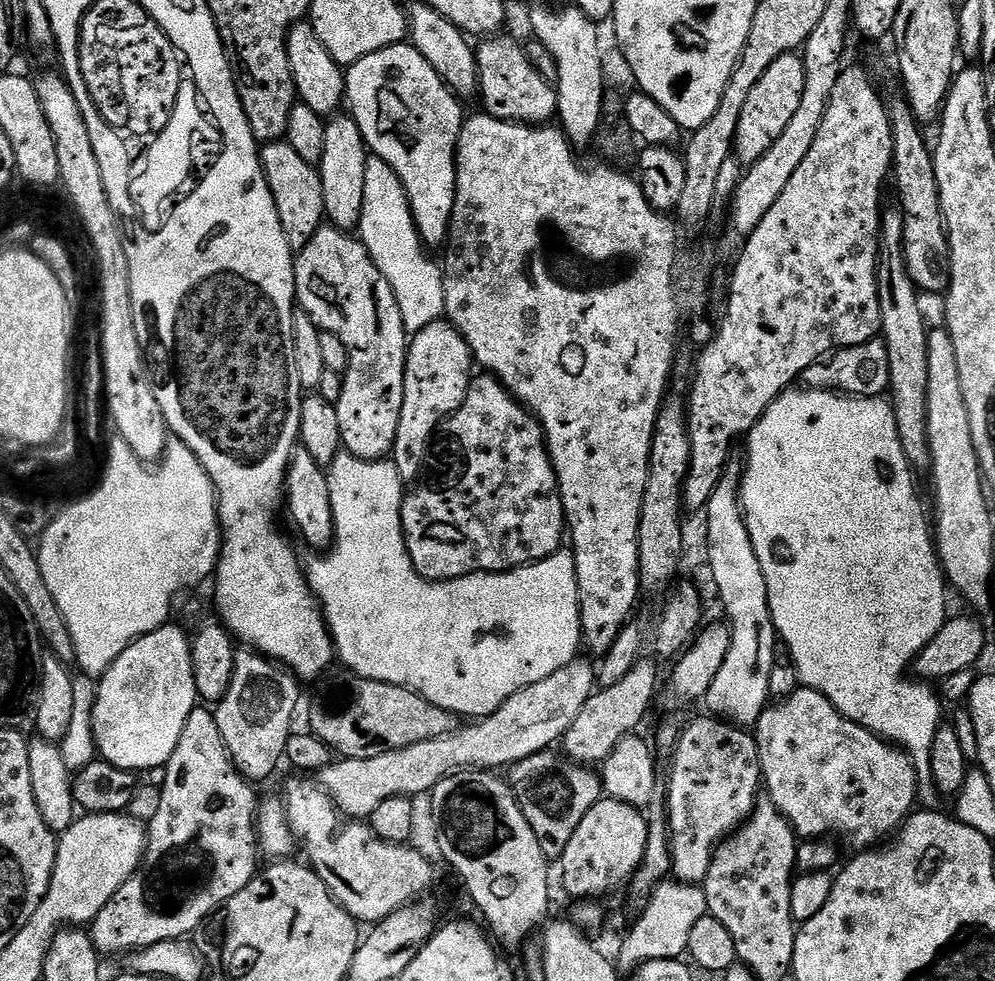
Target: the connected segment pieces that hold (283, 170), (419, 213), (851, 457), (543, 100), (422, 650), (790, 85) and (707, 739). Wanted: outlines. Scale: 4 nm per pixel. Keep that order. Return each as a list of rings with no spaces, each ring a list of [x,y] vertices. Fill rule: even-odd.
[[[287,142],[263,145],[260,161],[266,174],[266,182],[270,186],[270,194],[274,196],[274,206],[278,206],[278,218],[282,222],[286,242],[290,242],[293,253],[301,252],[306,242],[310,242],[310,238],[318,234],[326,220],[322,202],[322,178],[317,165],[305,162],[294,151],[294,146]]]
[[[408,42],[378,50],[366,58],[362,58],[358,63],[351,65],[346,72],[346,104],[347,107],[352,107],[350,115],[362,130],[362,138],[368,146],[369,153],[378,157],[382,162],[386,162],[390,166],[390,170],[394,170],[394,174],[398,174],[398,178],[404,187],[404,193],[408,196],[408,205],[412,210],[412,216],[415,218],[417,231],[425,245],[443,245],[448,239],[448,225],[452,223],[452,211],[456,201],[456,147],[466,119],[466,111],[464,112],[463,106],[459,103],[463,104],[456,93],[445,84],[443,78],[436,73],[434,66],[430,66],[430,62],[426,62],[426,58],[422,58],[422,54],[418,54],[418,50]]]
[[[796,391],[782,393],[748,433],[748,465],[743,465],[740,477],[740,507],[744,510],[746,530],[750,530],[750,542],[754,542],[754,554],[758,554],[758,562],[766,578],[768,605],[777,637],[782,641],[783,647],[784,644],[788,647],[787,655],[796,667],[796,673],[800,675],[801,685],[821,692],[848,720],[861,724],[866,730],[881,736],[888,743],[903,748],[905,754],[911,758],[916,771],[919,795],[933,795],[930,746],[942,723],[942,701],[931,683],[921,682],[916,678],[904,680],[904,671],[907,668],[909,671],[913,667],[921,650],[932,641],[934,634],[938,634],[938,630],[942,630],[949,615],[948,600],[944,597],[946,581],[944,570],[940,567],[940,557],[936,555],[934,547],[934,532],[930,527],[929,517],[928,520],[924,517],[924,508],[920,505],[920,496],[916,493],[915,482],[912,481],[914,470],[908,465],[902,442],[898,438],[894,410],[887,399],[879,396],[849,396],[838,391]]]
[[[504,35],[489,36],[481,43],[484,44],[481,48],[475,49],[480,79],[478,100],[484,103],[483,111],[512,124],[547,125],[551,121],[548,119],[557,115],[555,83],[544,78],[532,64],[524,53],[524,45],[520,40],[511,40]]]
[[[341,454],[327,469],[327,474],[330,502],[334,506],[336,543],[323,554],[317,555],[320,557],[312,565],[310,563],[307,565],[306,575],[313,596],[320,601],[320,606],[324,609],[324,621],[327,622],[328,631],[332,634],[332,643],[336,646],[339,663],[344,663],[349,673],[367,680],[377,680],[408,688],[411,692],[417,692],[422,698],[426,698],[434,706],[456,713],[457,717],[483,718],[500,709],[518,690],[534,682],[542,682],[542,678],[550,678],[554,670],[562,670],[562,666],[577,659],[579,652],[576,651],[581,651],[582,648],[580,595],[576,577],[576,560],[572,557],[571,551],[558,551],[550,558],[539,560],[536,564],[528,564],[524,568],[514,568],[511,572],[471,572],[468,576],[459,576],[457,580],[427,580],[418,574],[404,541],[400,507],[404,505],[406,484],[401,480],[391,459],[360,460],[356,456]]]
[[[800,54],[778,58],[778,62],[774,62],[766,74],[762,74],[758,86],[750,90],[750,99],[746,101],[738,122],[734,155],[741,165],[750,166],[758,162],[758,158],[762,158],[762,154],[766,154],[766,150],[770,150],[770,146],[782,138],[782,130],[790,126],[790,118],[794,118],[802,102],[802,86],[806,86],[806,70],[803,55]]]
[[[707,718],[708,720],[696,720],[687,729],[681,731],[680,739],[671,753],[672,773],[668,776],[668,796],[666,795],[666,811],[668,814],[668,841],[670,841],[670,854],[672,855],[671,875],[677,880],[683,880],[685,884],[703,885],[706,874],[710,870],[710,864],[716,854],[716,849],[748,819],[748,816],[756,809],[756,801],[762,792],[762,777],[760,774],[760,759],[758,758],[758,746],[755,735],[743,727],[727,723],[719,718]]]

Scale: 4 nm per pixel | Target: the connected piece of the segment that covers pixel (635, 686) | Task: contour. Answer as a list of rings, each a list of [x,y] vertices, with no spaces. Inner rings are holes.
[[[643,658],[634,665],[628,674],[616,686],[609,688],[601,688],[586,702],[586,706],[582,706],[582,714],[578,714],[578,718],[574,718],[574,726],[570,726],[570,730],[562,738],[563,755],[569,760],[576,761],[577,764],[585,766],[603,765],[604,759],[609,756],[618,746],[618,742],[622,742],[622,738],[633,735],[637,731],[636,728],[644,720],[644,715],[648,712],[648,707],[652,704],[652,699],[656,696],[656,664],[657,661],[652,658]]]

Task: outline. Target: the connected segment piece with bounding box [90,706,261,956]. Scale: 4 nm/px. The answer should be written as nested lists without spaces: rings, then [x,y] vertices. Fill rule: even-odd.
[[[197,706],[190,718],[186,718],[182,738],[178,738],[178,746],[162,775],[161,805],[146,828],[148,844],[144,862],[90,926],[92,942],[97,952],[104,956],[144,951],[157,942],[193,935],[258,874],[256,856],[259,857],[261,851],[256,835],[258,799],[252,789],[255,787],[232,763],[232,755],[226,750],[226,742],[222,742],[222,730],[218,730],[216,714],[211,707]]]

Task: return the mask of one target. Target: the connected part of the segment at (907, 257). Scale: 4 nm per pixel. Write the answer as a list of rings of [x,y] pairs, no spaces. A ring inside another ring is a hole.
[[[889,95],[885,99],[884,109],[890,118],[894,138],[891,175],[894,184],[896,180],[896,196],[900,199],[898,207],[904,216],[904,262],[910,278],[921,293],[944,294],[951,282],[951,250],[948,248],[948,233],[945,231],[935,178],[933,149],[924,141],[920,133],[921,123],[910,110],[907,99],[897,96]]]

